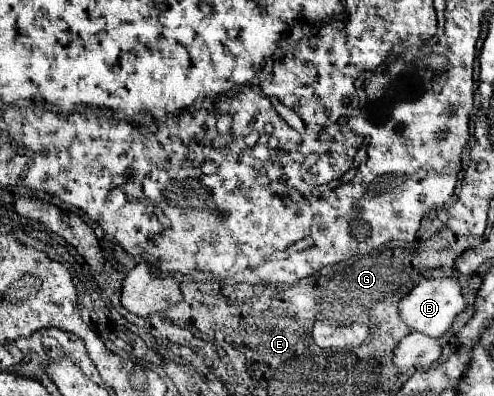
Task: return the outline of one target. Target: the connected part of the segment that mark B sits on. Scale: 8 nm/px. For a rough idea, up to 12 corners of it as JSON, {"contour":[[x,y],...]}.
{"contour":[[457,278],[421,280],[399,312],[411,330],[443,336],[467,308]]}

